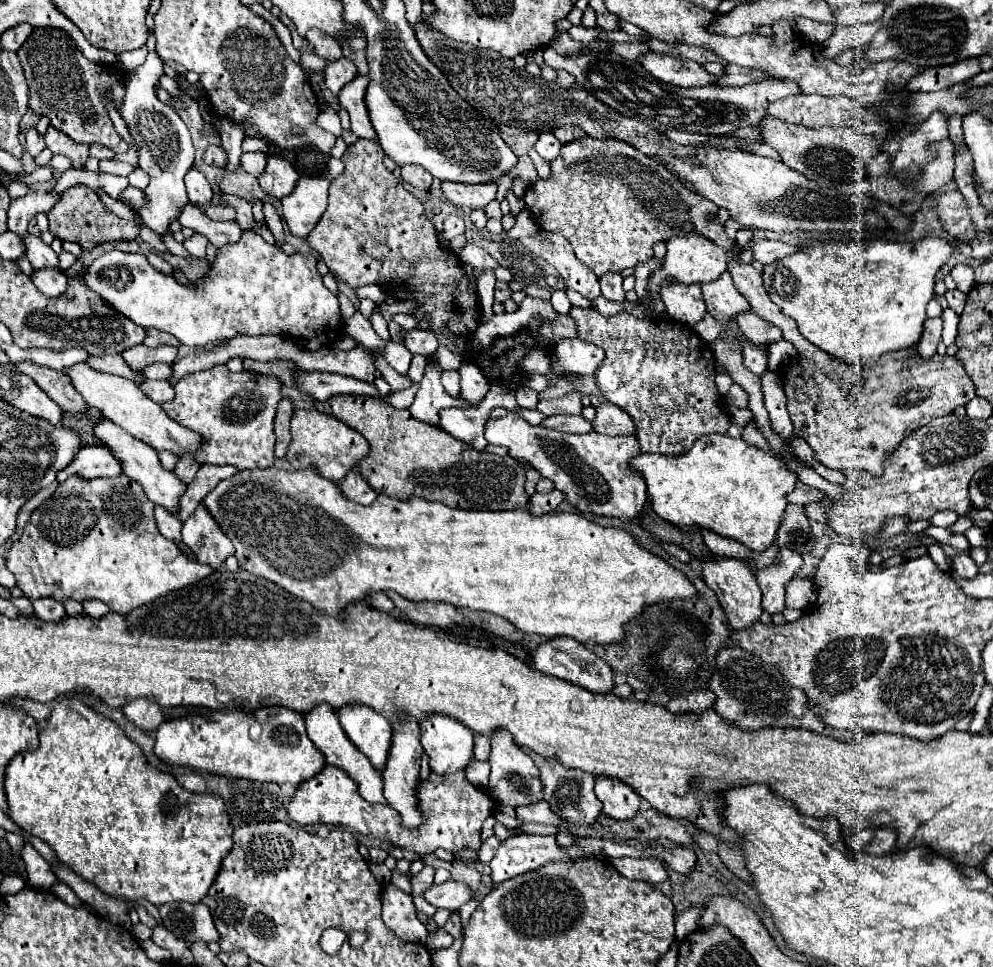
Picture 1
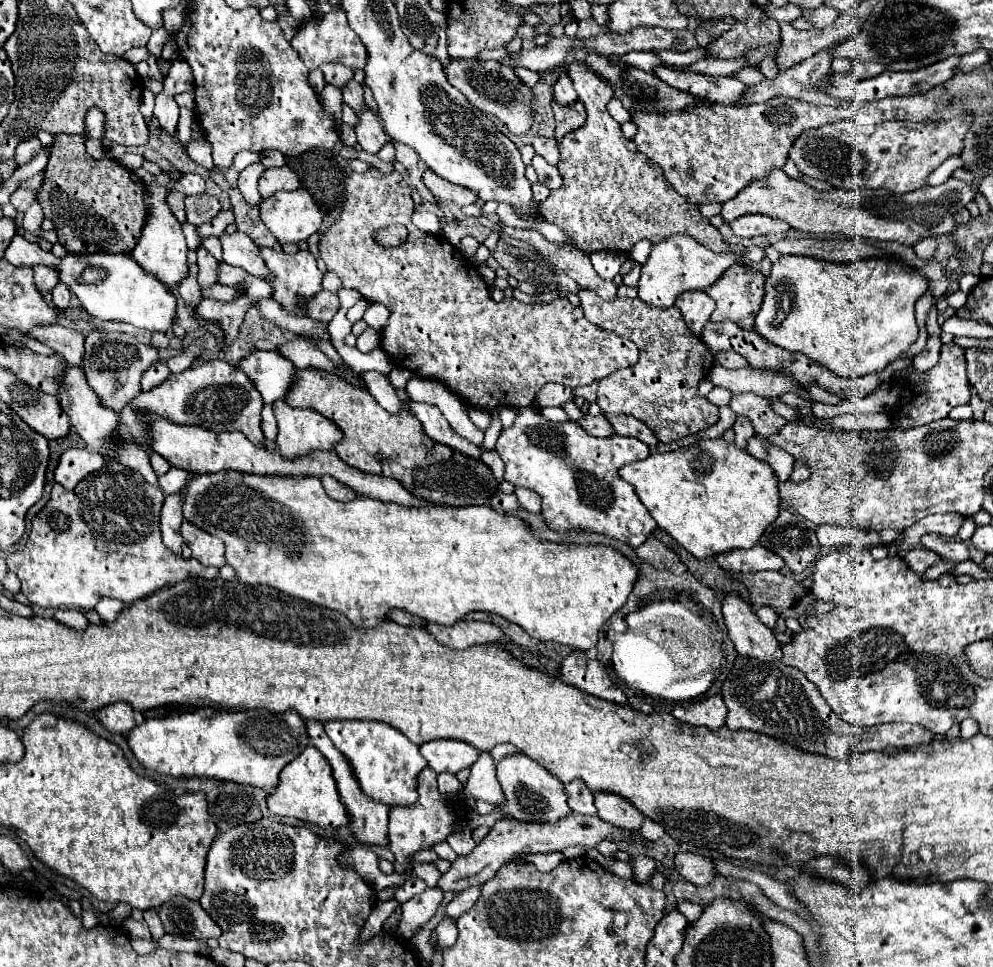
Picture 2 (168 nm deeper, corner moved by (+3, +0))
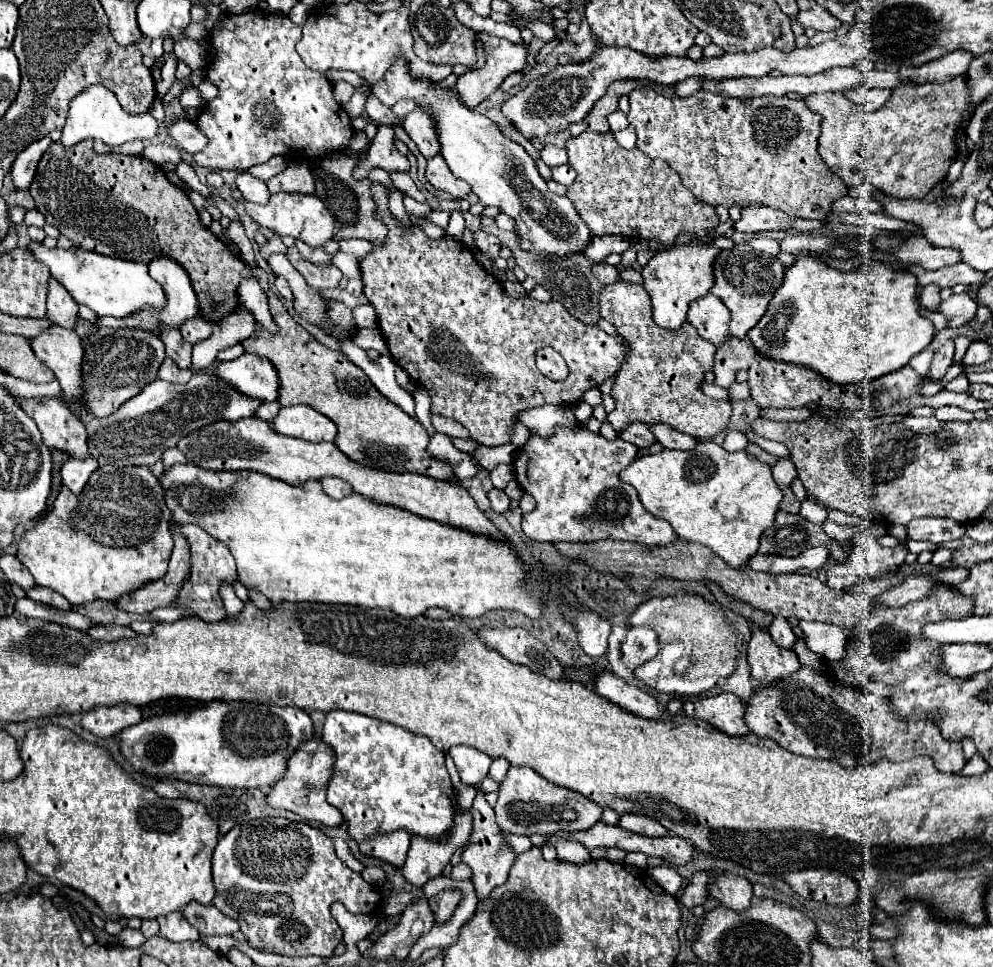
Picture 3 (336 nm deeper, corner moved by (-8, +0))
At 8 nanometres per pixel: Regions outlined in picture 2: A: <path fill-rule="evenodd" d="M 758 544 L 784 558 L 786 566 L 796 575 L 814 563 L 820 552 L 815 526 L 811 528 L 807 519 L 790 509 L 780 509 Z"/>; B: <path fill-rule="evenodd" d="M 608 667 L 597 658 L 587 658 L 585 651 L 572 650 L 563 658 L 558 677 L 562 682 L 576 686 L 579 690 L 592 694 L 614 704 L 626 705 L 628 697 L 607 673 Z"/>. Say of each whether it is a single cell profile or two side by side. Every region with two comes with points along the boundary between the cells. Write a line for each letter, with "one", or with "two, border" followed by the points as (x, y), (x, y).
A: one
B: one

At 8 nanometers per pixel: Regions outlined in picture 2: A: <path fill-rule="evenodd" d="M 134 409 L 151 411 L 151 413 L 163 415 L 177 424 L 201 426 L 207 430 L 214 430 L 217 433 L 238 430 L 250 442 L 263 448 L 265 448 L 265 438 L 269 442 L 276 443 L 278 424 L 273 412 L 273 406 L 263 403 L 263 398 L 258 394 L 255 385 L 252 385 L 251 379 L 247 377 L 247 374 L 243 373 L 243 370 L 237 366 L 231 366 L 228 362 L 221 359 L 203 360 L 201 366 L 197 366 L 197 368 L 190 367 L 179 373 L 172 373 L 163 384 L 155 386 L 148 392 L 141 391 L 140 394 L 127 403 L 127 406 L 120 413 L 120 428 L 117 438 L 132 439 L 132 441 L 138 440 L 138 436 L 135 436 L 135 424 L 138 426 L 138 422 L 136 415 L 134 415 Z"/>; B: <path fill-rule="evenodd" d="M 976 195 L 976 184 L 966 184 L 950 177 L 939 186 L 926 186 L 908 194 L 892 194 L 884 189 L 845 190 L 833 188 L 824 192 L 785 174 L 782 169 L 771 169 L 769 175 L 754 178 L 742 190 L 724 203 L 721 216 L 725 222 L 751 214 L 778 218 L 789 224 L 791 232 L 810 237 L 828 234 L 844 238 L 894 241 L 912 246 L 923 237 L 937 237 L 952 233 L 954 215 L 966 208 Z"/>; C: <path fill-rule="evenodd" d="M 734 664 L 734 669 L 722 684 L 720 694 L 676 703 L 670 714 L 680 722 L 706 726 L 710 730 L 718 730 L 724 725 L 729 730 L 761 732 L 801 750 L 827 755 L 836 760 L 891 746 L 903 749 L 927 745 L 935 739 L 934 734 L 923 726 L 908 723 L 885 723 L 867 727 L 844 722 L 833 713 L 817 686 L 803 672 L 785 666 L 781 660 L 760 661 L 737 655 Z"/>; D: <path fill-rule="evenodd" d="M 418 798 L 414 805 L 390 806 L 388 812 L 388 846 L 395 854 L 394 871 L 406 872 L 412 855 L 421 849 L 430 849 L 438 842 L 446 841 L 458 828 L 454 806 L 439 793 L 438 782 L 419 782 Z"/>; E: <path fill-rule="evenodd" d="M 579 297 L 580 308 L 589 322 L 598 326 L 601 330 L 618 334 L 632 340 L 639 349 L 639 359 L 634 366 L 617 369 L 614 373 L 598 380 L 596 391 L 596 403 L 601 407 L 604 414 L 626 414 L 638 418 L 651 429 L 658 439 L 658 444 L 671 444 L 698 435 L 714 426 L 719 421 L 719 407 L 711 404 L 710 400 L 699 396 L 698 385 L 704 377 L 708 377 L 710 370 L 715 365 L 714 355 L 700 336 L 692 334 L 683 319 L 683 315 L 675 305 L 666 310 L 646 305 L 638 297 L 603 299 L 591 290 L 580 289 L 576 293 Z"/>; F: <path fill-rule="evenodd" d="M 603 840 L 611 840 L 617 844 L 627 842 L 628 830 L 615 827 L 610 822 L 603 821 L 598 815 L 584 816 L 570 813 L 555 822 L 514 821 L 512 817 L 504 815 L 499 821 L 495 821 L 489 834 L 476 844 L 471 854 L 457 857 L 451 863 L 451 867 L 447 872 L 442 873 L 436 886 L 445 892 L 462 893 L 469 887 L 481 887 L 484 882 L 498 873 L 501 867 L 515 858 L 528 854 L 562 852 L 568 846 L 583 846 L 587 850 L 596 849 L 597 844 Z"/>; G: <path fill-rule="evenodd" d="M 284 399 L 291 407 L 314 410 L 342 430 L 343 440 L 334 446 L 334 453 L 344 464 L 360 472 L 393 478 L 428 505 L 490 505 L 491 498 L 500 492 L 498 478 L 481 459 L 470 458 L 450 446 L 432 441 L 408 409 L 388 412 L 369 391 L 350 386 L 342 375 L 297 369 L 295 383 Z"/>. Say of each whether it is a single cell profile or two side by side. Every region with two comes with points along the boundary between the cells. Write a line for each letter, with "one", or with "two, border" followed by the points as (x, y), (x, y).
A: two, border (264, 404), (260, 412), (260, 426), (265, 437)
B: one
C: two, border (720, 694), (726, 708), (724, 725)
D: one
E: one
F: one
G: one

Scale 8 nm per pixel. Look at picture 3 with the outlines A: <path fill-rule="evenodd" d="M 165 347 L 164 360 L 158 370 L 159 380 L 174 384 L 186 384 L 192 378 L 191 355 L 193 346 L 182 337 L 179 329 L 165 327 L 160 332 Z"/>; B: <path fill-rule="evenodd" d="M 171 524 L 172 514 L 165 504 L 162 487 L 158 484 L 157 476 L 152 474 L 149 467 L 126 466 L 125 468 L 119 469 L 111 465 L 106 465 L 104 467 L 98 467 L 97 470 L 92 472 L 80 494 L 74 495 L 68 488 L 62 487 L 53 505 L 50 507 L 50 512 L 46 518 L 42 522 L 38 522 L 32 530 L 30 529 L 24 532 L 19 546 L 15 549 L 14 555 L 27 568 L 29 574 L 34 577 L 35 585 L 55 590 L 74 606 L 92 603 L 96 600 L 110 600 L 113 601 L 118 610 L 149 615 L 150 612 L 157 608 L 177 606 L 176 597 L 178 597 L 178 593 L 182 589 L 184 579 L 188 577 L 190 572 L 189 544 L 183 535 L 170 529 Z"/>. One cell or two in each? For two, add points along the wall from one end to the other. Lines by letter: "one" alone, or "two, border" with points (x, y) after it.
A: two, border (166, 357), (168, 356), (182, 369), (190, 369)
B: two, border (172, 531), (172, 548), (165, 572), (140, 588), (112, 600)

